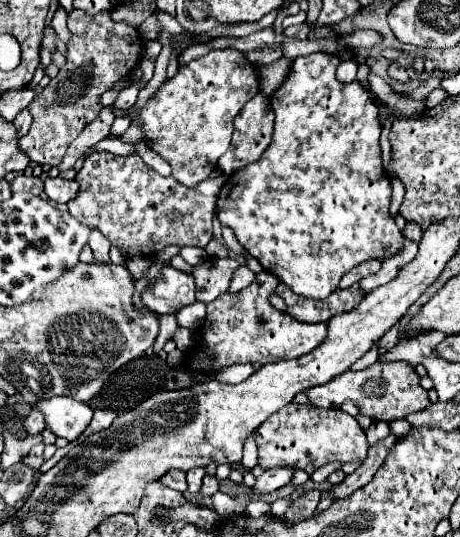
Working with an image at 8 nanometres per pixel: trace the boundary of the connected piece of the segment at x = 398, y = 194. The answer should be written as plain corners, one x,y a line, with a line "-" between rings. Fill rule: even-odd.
393,179
393,181
391,181
391,187
393,187
393,201
391,201
389,211
391,211
391,217
395,217
395,215
399,213
399,205
401,205
401,201
403,201
405,191
403,191
403,183
401,183
399,179

